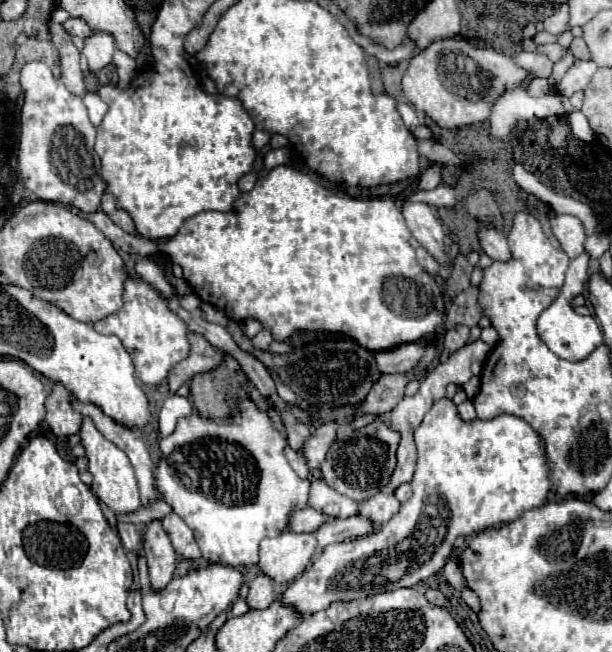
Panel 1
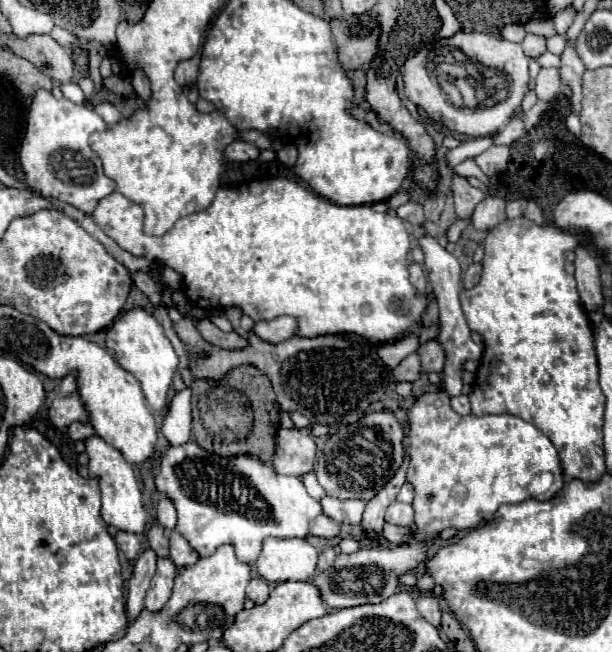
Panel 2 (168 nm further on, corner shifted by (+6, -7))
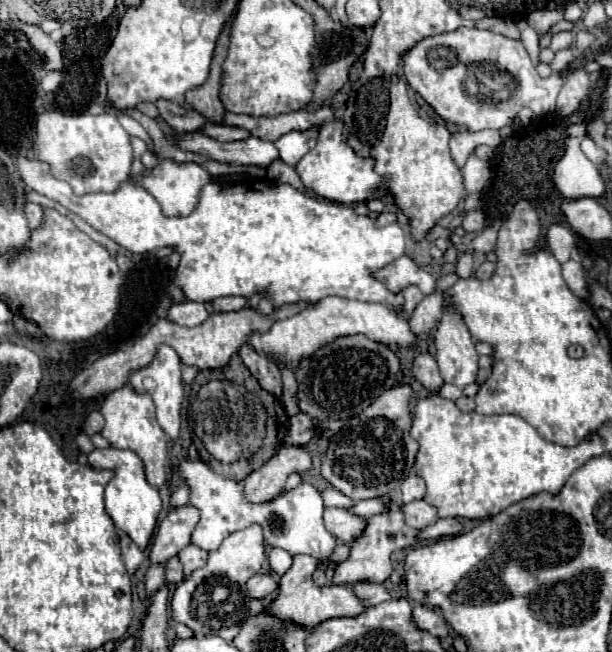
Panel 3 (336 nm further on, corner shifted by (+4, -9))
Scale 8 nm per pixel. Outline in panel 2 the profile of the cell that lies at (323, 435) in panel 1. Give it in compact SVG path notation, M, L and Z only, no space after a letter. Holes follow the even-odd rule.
M280 428L276 432L274 466L280 474L302 476L312 472L316 462L316 444L312 436L302 430Z

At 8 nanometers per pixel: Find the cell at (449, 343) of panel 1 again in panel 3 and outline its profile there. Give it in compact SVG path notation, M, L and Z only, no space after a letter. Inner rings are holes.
M426 352L426 354L418 354L414 360L414 376L422 382L422 386L428 392L438 394L438 390L444 386L444 380L438 372L438 364L436 360Z

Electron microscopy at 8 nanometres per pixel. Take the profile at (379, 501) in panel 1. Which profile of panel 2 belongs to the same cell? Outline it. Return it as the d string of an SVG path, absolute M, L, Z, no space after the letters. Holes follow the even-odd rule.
M394 502L394 504L390 504L390 506L388 506L384 520L386 520L386 522L390 522L390 524L410 526L410 524L412 524L412 516L414 516L414 510L412 510L412 506L410 506L410 504Z

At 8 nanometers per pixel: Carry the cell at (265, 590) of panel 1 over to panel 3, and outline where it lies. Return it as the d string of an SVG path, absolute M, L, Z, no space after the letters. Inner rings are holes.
M254 574L248 580L248 594L252 598L266 598L270 592L274 592L276 588L276 580L272 578L272 574Z

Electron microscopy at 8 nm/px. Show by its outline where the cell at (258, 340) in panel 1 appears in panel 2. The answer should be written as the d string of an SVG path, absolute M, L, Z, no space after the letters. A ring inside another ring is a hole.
M280 316L280 318L268 320L268 322L258 322L252 328L252 332L258 338L262 338L264 342L280 344L280 342L288 340L296 332L296 320L294 318L288 318L288 316Z

